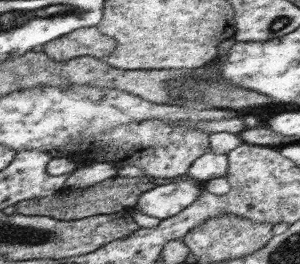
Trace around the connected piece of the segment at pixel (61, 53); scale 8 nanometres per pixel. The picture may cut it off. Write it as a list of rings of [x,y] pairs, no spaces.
[[[81,27],[58,39],[45,43],[41,50],[52,60],[63,62],[79,56],[93,56],[101,59],[105,57],[105,55],[111,54],[111,51],[113,51],[115,47],[117,47],[115,40],[105,33],[102,33],[98,27]]]

